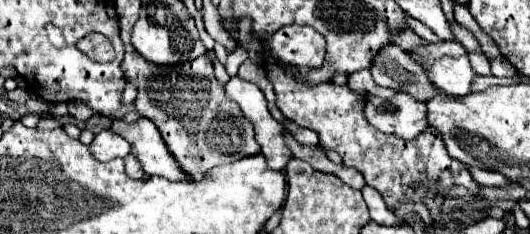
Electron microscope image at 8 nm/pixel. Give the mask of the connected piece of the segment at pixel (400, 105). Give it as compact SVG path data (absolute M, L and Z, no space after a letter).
M403 92L393 98L369 98L365 104L365 118L383 134L395 134L403 140L413 140L427 128L425 102L413 100Z

